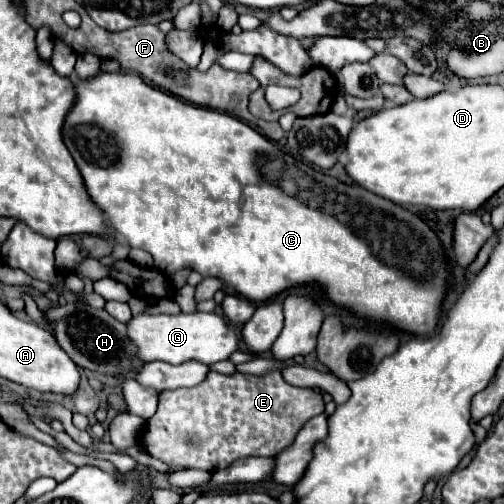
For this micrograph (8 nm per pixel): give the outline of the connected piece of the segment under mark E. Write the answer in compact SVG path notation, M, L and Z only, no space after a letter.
M211 372L205 382L193 388L177 388L165 390L159 396L157 412L147 420L147 428L143 434L143 448L153 458L163 460L169 466L183 468L199 468L207 472L223 470L231 466L231 462L247 456L277 456L285 448L289 448L297 436L297 432L305 426L307 420L321 414L325 410L323 396L313 388L297 388L283 380L281 372L269 372L265 376L253 374L219 374Z

